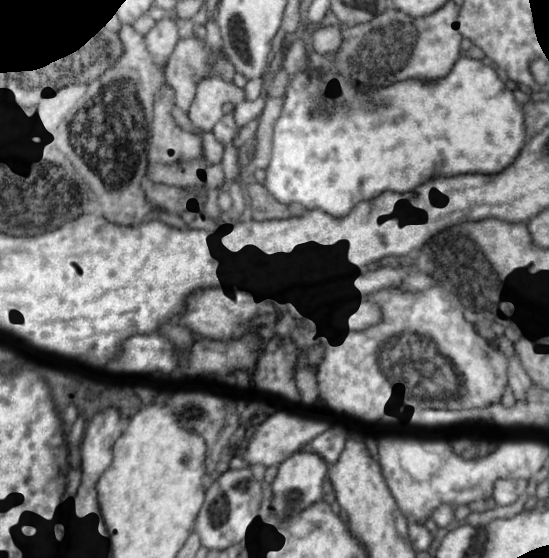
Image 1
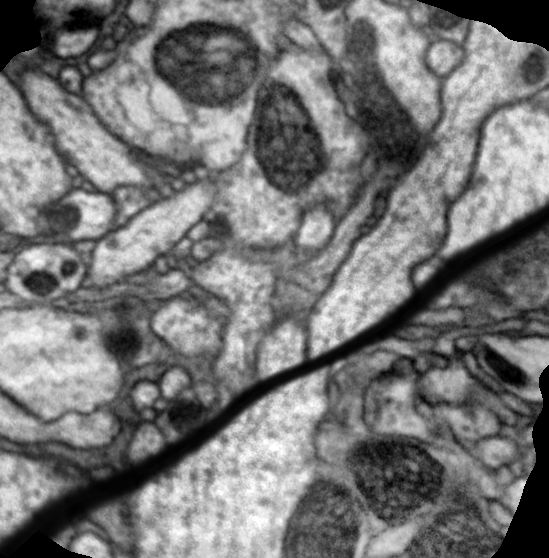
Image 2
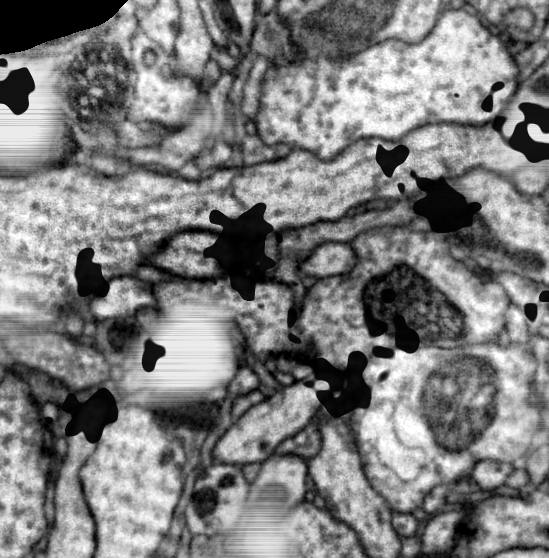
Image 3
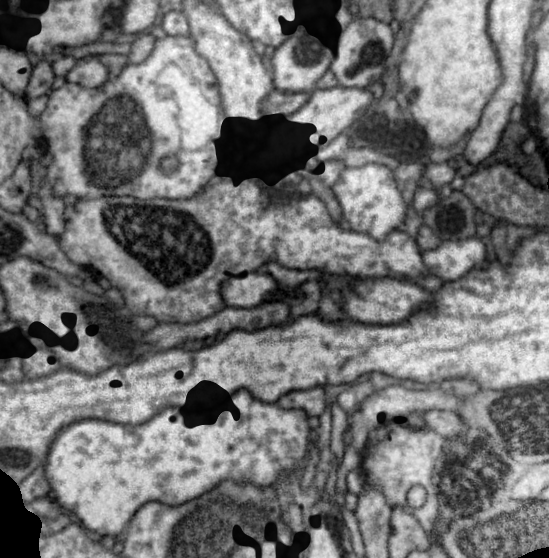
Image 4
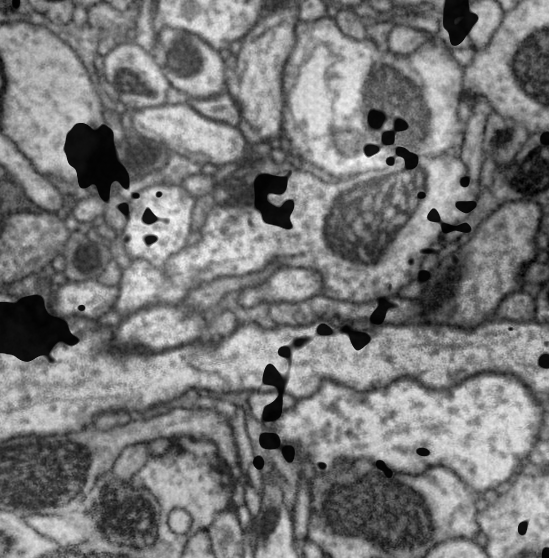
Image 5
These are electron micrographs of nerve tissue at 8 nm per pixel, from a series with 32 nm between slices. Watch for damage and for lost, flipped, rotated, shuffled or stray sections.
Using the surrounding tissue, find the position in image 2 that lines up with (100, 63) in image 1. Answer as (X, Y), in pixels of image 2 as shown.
(451, 507)

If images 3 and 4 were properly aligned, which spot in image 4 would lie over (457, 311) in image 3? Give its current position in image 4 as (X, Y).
(116, 235)

